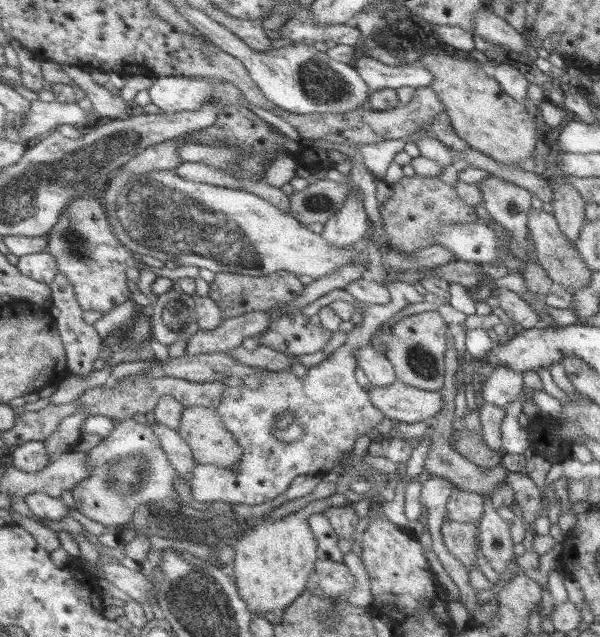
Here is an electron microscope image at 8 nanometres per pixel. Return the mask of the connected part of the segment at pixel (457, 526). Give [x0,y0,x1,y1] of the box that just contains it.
[441,519,479,571]

